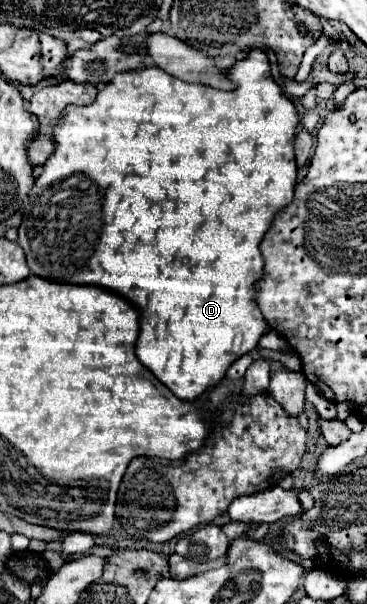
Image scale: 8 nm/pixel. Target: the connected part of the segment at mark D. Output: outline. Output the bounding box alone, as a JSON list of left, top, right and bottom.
[18,50,298,402]

